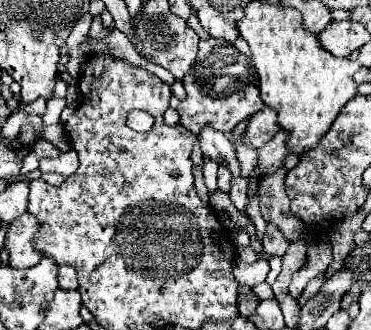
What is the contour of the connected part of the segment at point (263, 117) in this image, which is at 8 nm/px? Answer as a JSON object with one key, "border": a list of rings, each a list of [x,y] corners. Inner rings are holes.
{"border":[[[263,108],[249,118],[247,130],[245,130],[245,144],[251,148],[261,148],[263,144],[267,144],[273,138],[275,132],[279,132],[277,114],[275,114],[275,110]]]}

